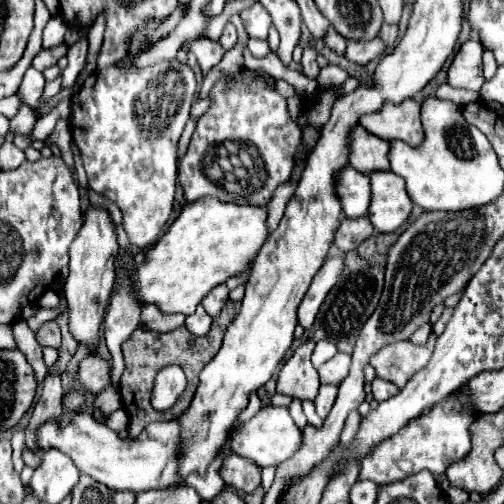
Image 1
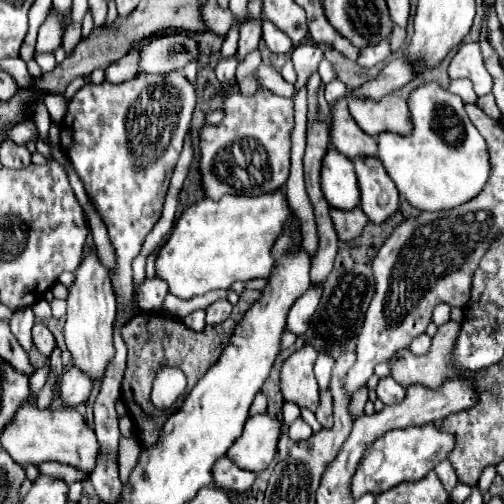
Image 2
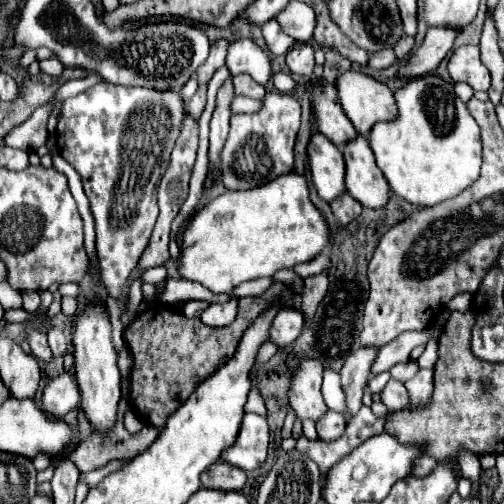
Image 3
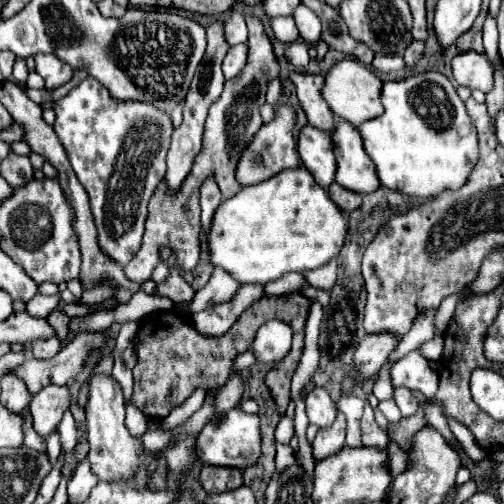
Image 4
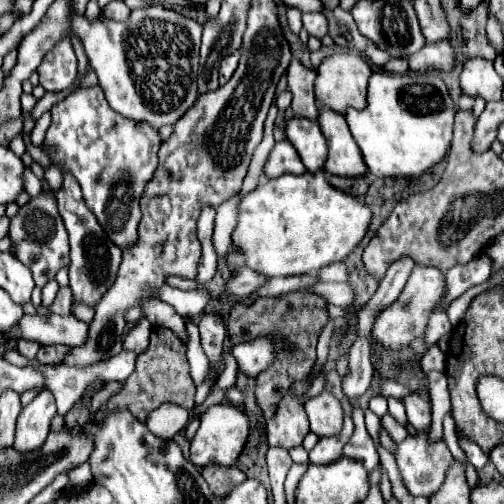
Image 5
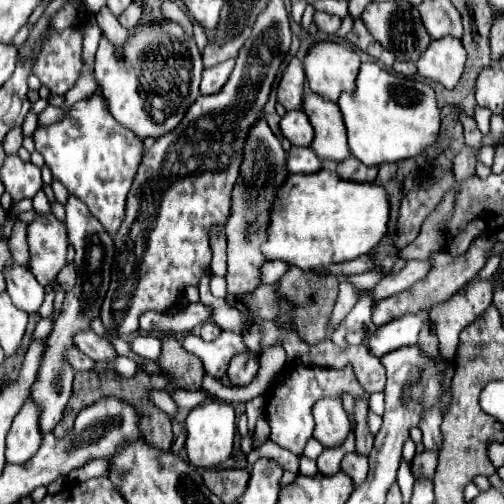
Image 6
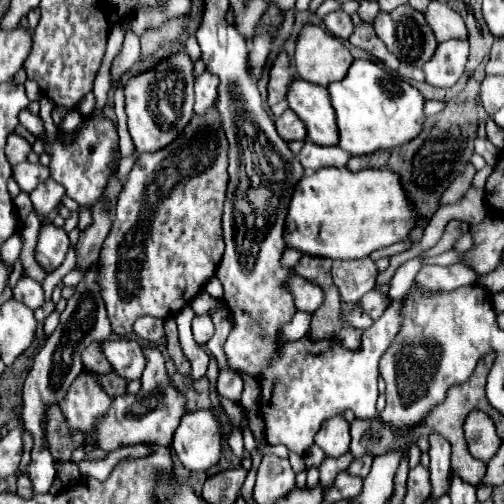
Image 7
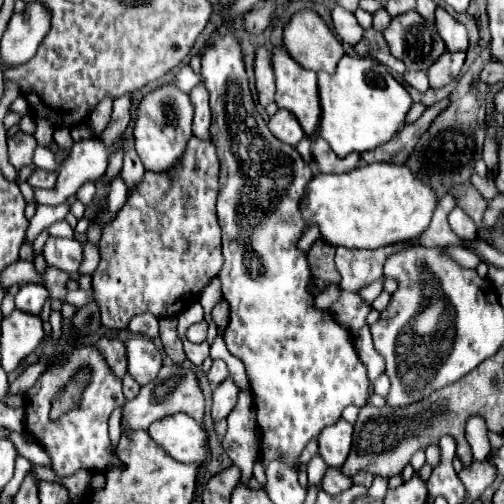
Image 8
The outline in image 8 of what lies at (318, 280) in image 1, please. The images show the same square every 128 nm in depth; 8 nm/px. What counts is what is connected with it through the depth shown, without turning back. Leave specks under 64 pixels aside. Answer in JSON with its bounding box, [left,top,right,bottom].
[212,378,238,420]

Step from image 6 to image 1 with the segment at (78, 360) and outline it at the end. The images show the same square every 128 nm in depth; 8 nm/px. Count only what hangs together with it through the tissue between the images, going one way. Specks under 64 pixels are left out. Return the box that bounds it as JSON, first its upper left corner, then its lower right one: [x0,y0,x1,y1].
[36,320,62,348]

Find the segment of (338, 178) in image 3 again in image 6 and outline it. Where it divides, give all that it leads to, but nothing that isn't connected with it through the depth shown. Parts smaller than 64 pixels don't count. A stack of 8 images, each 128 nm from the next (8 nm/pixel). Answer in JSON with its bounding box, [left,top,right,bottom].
[280,112,314,148]

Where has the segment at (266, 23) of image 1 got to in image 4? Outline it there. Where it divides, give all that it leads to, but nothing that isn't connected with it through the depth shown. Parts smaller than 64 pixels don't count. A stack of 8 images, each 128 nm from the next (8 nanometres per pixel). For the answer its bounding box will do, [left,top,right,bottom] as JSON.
[222,44,280,106]

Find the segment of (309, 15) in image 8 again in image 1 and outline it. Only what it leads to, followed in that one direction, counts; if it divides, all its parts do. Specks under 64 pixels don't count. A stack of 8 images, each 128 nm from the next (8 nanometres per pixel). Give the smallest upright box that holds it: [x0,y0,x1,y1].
[360,100,424,146]

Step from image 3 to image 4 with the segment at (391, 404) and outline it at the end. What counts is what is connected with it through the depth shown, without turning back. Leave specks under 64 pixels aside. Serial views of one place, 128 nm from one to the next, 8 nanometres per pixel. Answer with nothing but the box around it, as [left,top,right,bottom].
[394,388,418,416]

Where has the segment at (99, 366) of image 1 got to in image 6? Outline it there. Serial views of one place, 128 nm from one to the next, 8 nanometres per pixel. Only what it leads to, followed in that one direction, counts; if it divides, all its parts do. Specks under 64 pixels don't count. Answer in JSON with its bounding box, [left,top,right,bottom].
[6,400,42,464]

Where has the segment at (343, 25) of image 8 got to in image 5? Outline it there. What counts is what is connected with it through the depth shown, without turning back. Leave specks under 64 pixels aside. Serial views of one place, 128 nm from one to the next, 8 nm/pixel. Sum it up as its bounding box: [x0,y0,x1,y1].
[302,12,328,38]

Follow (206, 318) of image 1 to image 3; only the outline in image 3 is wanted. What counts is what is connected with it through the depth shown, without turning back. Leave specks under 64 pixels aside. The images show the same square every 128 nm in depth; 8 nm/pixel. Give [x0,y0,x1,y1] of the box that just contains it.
[182,300,208,318]

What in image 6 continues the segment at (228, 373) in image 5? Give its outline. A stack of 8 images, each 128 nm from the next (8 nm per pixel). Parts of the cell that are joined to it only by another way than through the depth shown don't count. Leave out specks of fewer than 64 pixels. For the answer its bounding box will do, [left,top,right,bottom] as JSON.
[171,390,207,414]

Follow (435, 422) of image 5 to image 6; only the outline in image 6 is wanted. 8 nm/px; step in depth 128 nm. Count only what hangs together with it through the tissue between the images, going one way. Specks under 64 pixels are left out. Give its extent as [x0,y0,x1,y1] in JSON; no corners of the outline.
[412,450,438,476]

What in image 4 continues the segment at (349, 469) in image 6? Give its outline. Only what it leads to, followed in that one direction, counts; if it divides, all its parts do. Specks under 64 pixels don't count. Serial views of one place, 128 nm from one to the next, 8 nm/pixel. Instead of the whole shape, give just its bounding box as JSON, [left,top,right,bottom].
[336,396,364,446]

